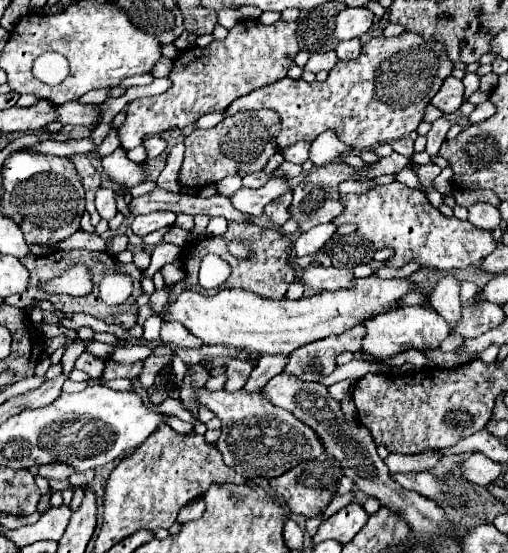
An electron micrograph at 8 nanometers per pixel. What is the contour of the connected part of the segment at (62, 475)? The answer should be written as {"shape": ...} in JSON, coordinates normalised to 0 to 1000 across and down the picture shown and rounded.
{"shape":[[[98,835],[98,839],[91,839],[91,843],[79,843],[79,850],[75,850],[75,857],[87,861],[87,864],[94,864],[94,868],[98,868],[98,864],[130,868],[142,854],[146,854],[146,846],[134,843],[134,839],[126,839],[126,835]]]}

